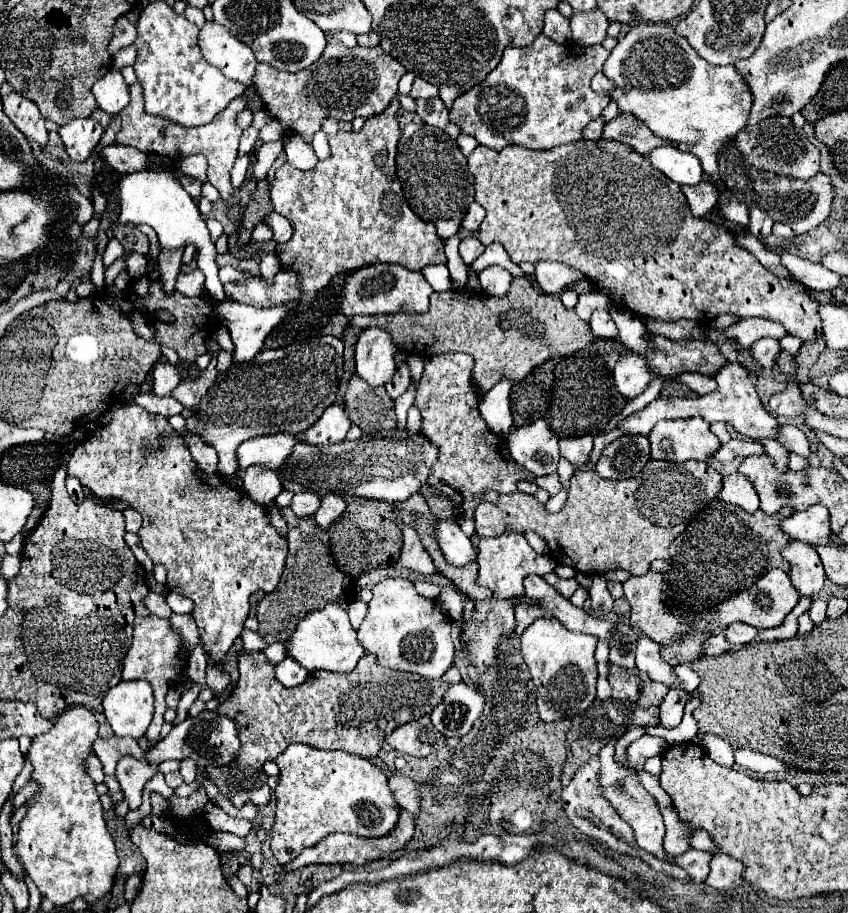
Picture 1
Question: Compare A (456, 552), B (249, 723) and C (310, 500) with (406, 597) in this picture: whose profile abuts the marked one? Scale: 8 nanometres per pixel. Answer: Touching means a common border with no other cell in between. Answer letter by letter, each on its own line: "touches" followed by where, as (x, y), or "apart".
A: apart
B: touches (406, 671)
C: apart

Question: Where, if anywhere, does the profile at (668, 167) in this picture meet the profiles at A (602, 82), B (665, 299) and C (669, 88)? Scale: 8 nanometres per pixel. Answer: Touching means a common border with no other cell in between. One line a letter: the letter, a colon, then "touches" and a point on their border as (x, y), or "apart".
A: apart
B: touches (661, 173)
C: touches (691, 153)

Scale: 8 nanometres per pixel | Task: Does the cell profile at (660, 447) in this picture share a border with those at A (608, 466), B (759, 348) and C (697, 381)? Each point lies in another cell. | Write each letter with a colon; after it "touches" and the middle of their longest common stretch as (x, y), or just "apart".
A: touches (649, 446)
B: apart
C: apart

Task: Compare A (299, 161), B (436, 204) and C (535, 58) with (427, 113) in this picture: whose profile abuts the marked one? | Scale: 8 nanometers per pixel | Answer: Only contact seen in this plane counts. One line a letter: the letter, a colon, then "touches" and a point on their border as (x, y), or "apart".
A: apart
B: touches (438, 129)
C: touches (453, 121)

